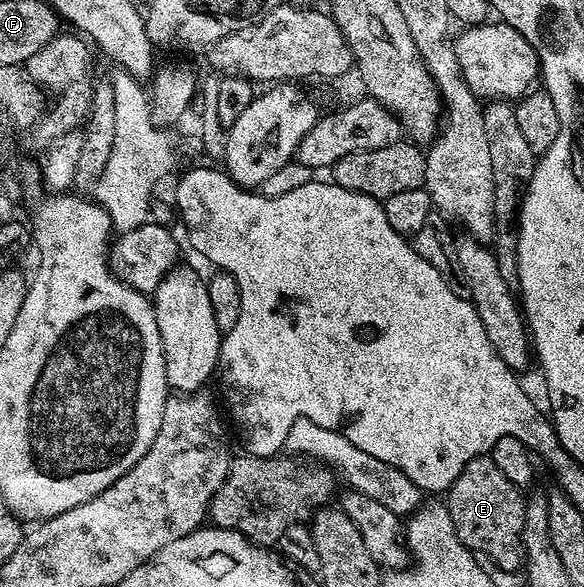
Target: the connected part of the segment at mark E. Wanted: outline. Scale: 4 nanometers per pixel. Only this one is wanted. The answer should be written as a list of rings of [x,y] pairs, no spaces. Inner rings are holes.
[[[489,456],[467,463],[447,491],[447,507],[458,540],[482,559],[490,558],[501,570],[520,571],[525,560],[525,502],[520,494],[518,487],[513,486],[507,476],[499,472],[499,468],[495,468]]]

